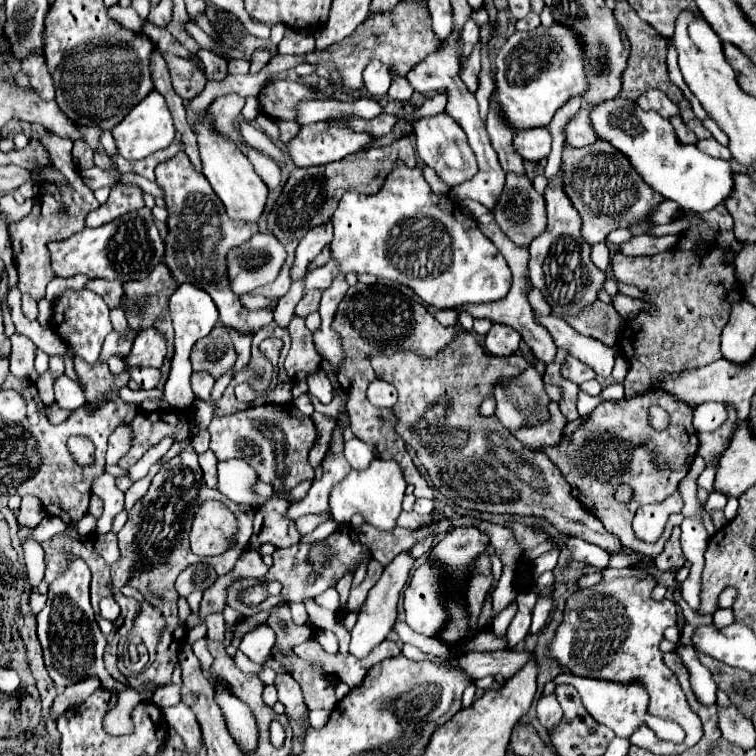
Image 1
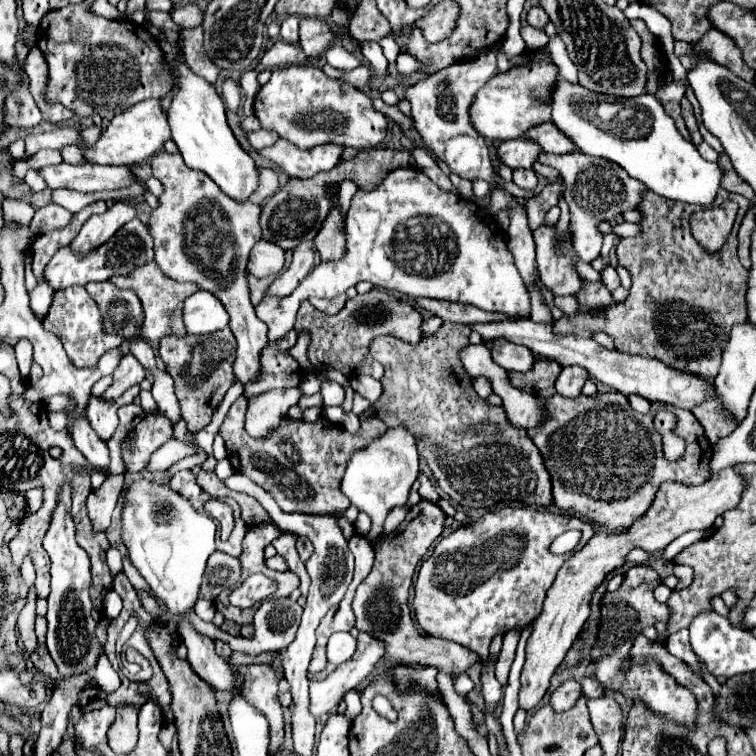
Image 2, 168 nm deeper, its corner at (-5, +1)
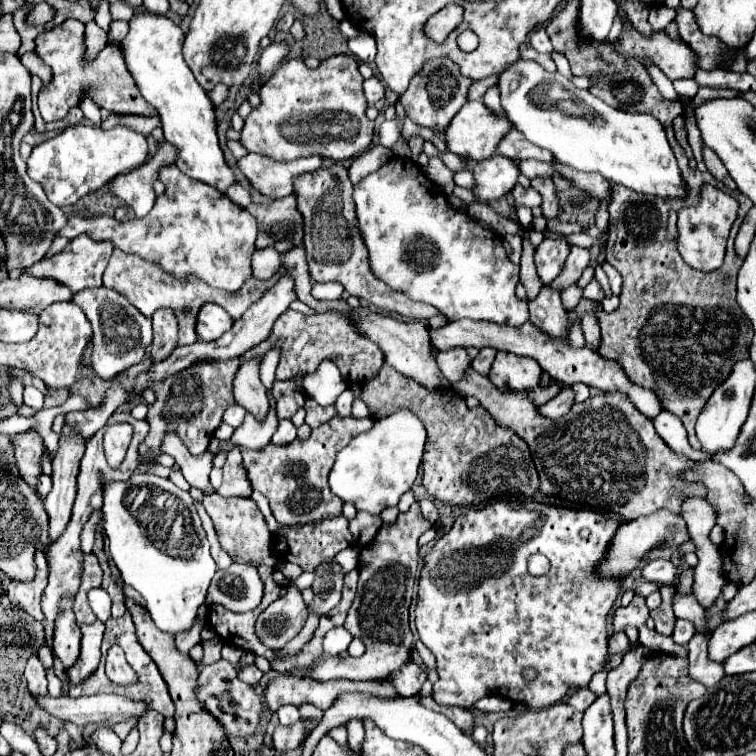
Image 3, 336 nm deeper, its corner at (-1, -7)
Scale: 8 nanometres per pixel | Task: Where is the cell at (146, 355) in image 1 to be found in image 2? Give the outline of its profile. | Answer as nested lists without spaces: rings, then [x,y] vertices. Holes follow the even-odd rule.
[[[128,353],[124,355],[124,359],[120,361],[120,365],[116,367],[116,371],[112,373],[114,377],[114,383],[104,391],[104,399],[116,399],[120,397],[128,387],[136,385],[136,383],[142,383],[142,379],[146,377],[146,369],[138,363],[138,359]]]

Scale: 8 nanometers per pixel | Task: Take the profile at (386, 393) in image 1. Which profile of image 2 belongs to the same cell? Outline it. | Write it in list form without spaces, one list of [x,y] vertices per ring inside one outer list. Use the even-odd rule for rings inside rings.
[[[356,377],[356,379],[350,381],[350,385],[352,385],[352,389],[356,393],[360,393],[362,397],[366,397],[370,403],[374,403],[376,399],[380,399],[380,395],[384,391],[382,383],[376,381],[374,377]]]

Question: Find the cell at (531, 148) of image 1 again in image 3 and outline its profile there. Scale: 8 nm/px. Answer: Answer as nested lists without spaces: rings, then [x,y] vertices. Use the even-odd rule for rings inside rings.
[[[500,155],[476,163],[472,173],[476,185],[472,187],[472,193],[480,203],[492,203],[510,193],[520,175],[516,169],[516,161]]]

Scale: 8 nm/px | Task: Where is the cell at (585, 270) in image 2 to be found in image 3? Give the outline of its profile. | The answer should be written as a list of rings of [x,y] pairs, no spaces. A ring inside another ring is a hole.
[[[544,239],[536,247],[534,265],[544,285],[548,285],[562,271],[568,251],[570,251],[570,245],[564,239]]]

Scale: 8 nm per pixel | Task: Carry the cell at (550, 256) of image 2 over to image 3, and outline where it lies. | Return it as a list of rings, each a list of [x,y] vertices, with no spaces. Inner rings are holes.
[[[548,285],[540,291],[540,295],[528,303],[530,307],[530,321],[544,331],[548,337],[558,337],[558,339],[566,339],[568,329],[568,313],[564,311],[562,303],[560,303],[560,293],[550,289]]]

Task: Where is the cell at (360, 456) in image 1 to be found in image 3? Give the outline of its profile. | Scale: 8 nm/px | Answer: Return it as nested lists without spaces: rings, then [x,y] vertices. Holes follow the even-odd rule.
[[[348,387],[340,397],[338,397],[338,401],[336,401],[336,407],[338,407],[338,415],[342,415],[342,417],[346,417],[346,415],[350,415],[350,407],[352,407],[352,401],[354,401],[354,395],[352,395],[352,389]]]

